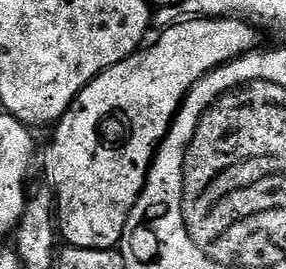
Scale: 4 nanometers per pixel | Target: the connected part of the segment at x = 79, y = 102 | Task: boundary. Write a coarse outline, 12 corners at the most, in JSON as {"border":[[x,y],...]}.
{"border":[[237,16],[183,19],[53,126],[56,228],[113,250],[188,91],[255,52]]}

